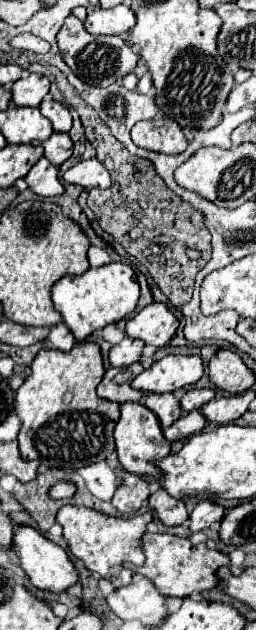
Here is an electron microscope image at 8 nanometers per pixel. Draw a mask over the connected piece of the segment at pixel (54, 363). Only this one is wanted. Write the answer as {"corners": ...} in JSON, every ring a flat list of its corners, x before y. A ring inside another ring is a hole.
{"corners":[[80,342,70,352,44,348,30,368,32,374,16,394,16,412,22,418,18,434,20,456,62,470,80,470,106,460,114,452,112,432,118,420,118,404,96,396,96,386,104,374,100,346]]}

